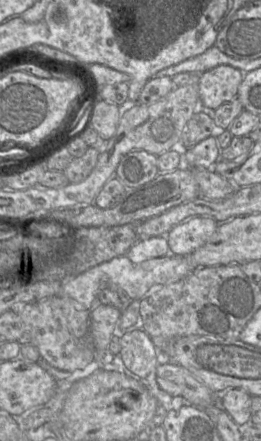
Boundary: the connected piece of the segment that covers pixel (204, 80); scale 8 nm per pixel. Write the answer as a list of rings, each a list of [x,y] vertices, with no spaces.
[[[219,65],[197,75],[199,99],[204,107],[216,110],[238,96],[244,73],[230,65]]]

